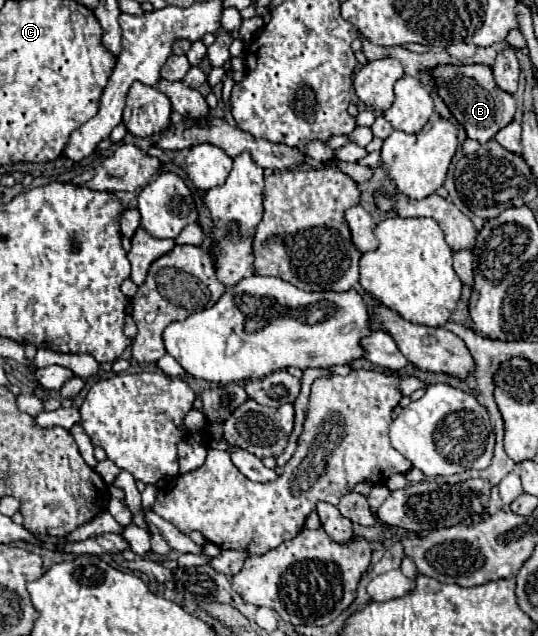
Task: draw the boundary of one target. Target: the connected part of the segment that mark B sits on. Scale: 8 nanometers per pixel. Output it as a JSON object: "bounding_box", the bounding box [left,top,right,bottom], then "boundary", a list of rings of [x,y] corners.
{"bounding_box":[433,64,515,144],"boundary":[[[481,64],[473,66],[445,66],[433,72],[433,78],[439,86],[439,96],[449,104],[453,116],[465,126],[467,136],[481,144],[489,142],[501,128],[513,122],[515,102],[511,96],[501,96],[501,88],[497,88],[493,74],[489,68]]]}

